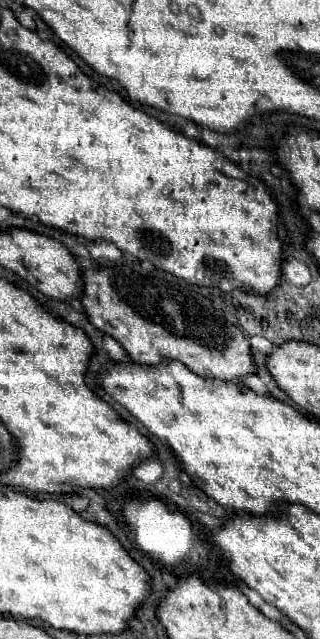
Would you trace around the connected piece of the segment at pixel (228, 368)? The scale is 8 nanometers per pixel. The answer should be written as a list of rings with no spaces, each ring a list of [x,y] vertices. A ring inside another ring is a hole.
[[[114,264],[100,270],[84,270],[84,296],[82,304],[90,316],[90,322],[102,330],[104,334],[122,342],[126,352],[138,364],[158,366],[162,360],[180,360],[192,372],[202,378],[216,378],[216,380],[230,380],[240,382],[244,376],[256,372],[256,364],[252,358],[250,342],[246,340],[244,332],[236,324],[228,324],[224,320],[222,310],[216,310],[214,304],[198,294],[192,288],[186,288],[180,282],[168,282],[158,276],[142,276],[128,266]]]

